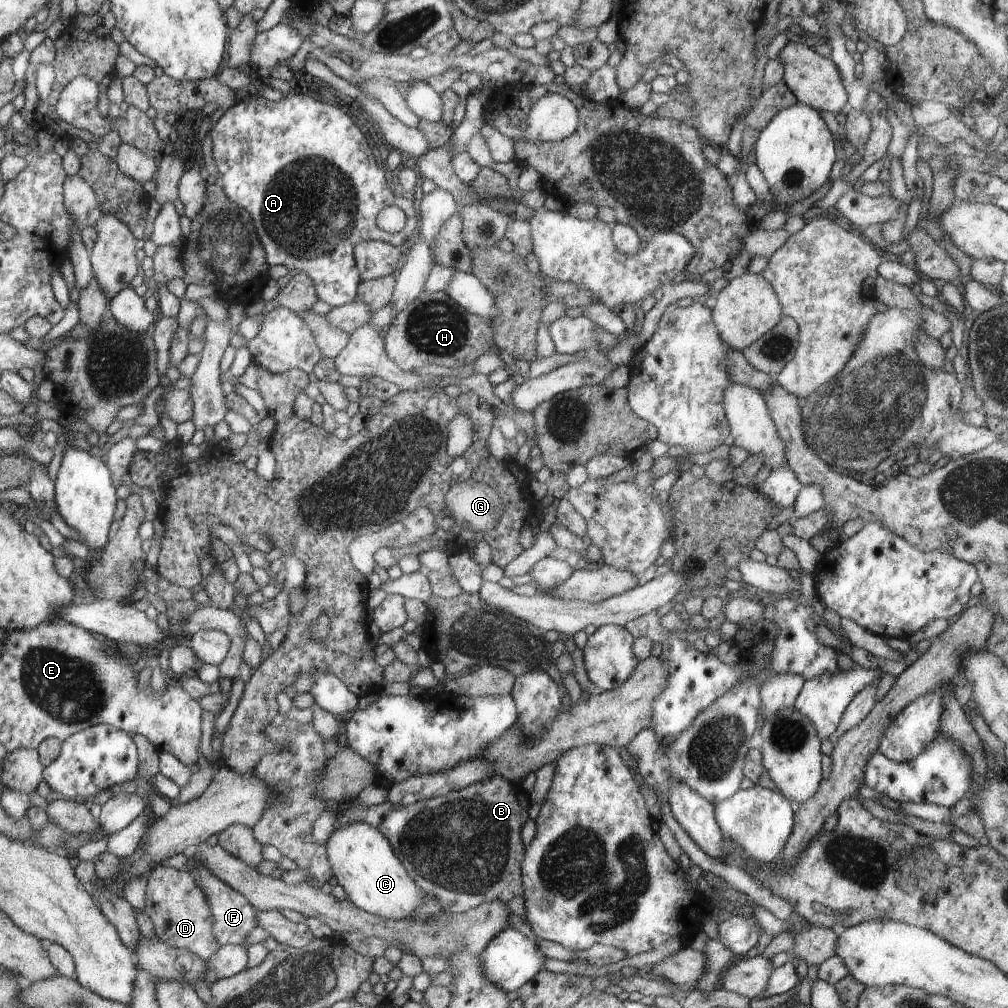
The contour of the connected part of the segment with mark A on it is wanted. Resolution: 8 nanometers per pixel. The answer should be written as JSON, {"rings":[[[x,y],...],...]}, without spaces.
{"rings":[[[293,92],[289,96],[284,96],[280,101],[269,101],[265,98],[252,99],[249,101],[236,101],[230,108],[224,111],[222,117],[214,124],[210,130],[210,138],[213,144],[213,159],[219,172],[220,183],[223,184],[226,196],[237,205],[241,205],[243,209],[250,212],[254,224],[256,224],[257,235],[261,239],[261,243],[265,245],[265,252],[268,256],[270,265],[283,264],[291,273],[304,273],[312,279],[316,296],[330,304],[333,309],[347,305],[356,300],[357,290],[362,283],[360,269],[357,267],[356,257],[353,250],[358,243],[362,241],[377,240],[385,243],[393,244],[395,247],[404,246],[404,240],[410,238],[410,234],[414,232],[416,226],[406,224],[404,229],[399,233],[389,233],[378,227],[376,224],[376,216],[383,208],[387,206],[398,206],[400,210],[404,210],[408,218],[416,214],[412,201],[404,198],[396,198],[388,186],[388,178],[382,166],[376,164],[370,146],[366,146],[364,142],[364,134],[360,132],[360,128],[340,110],[340,108],[332,108],[327,103],[318,102],[307,94]]]}

